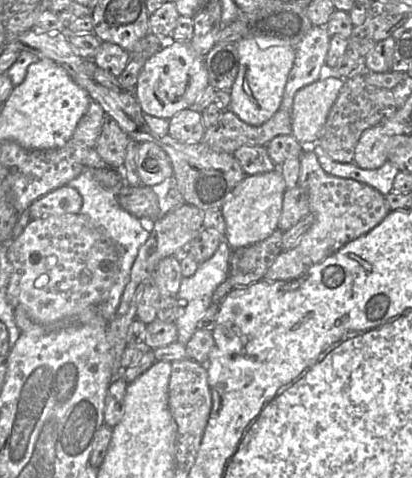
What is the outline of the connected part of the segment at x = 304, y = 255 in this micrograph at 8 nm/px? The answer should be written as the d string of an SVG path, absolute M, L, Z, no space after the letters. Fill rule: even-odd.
M305 149L301 155L298 186L309 196L314 222L294 248L276 257L264 275L265 280L291 281L301 277L313 265L370 232L390 213L384 195L367 184L328 174L312 149Z

